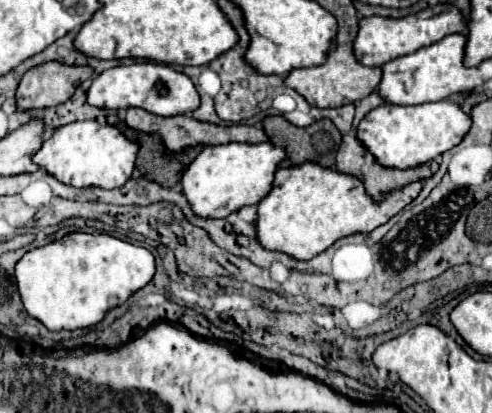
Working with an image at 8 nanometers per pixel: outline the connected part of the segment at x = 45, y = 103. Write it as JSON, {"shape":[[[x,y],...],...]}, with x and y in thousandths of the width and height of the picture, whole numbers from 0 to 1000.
{"shape":[[[96,148],[75,162],[63,162],[35,215],[35,259],[39,264],[83,264],[108,259],[136,245],[152,211],[173,191],[189,186],[181,157],[132,157],[124,148]]]}

